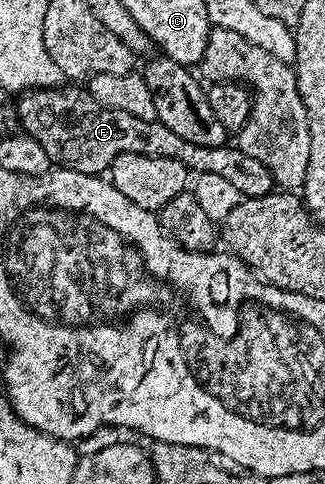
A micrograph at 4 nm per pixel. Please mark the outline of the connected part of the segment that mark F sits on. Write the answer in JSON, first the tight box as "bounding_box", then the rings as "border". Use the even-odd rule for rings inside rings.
{"bounding_box":[20,86,275,198],"border":[[[70,86],[67,92],[63,90],[38,90],[33,93],[30,104],[22,104],[20,108],[20,124],[23,129],[44,146],[51,154],[63,152],[65,163],[73,172],[83,172],[89,176],[105,173],[118,156],[123,154],[144,154],[152,158],[172,158],[179,160],[191,173],[207,172],[220,174],[224,182],[232,182],[243,197],[253,198],[267,196],[275,187],[272,174],[264,166],[264,162],[256,162],[244,154],[236,146],[202,146],[196,142],[188,142],[188,138],[180,138],[168,126],[158,119],[145,120],[136,118],[136,114],[128,114],[124,110],[112,110],[96,98],[82,92],[81,87]],[[34,108],[42,108],[47,120],[37,120],[38,112]]]}

